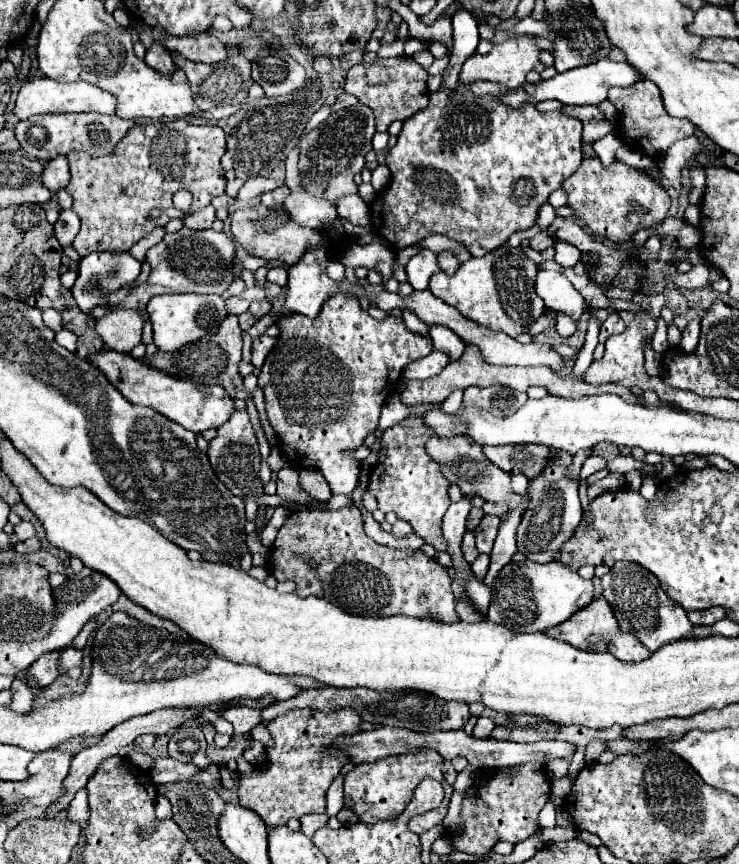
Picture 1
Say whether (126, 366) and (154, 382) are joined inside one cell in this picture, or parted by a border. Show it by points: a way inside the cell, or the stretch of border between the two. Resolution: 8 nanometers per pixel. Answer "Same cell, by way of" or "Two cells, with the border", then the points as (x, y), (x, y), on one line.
Same cell, by way of (140, 373)

